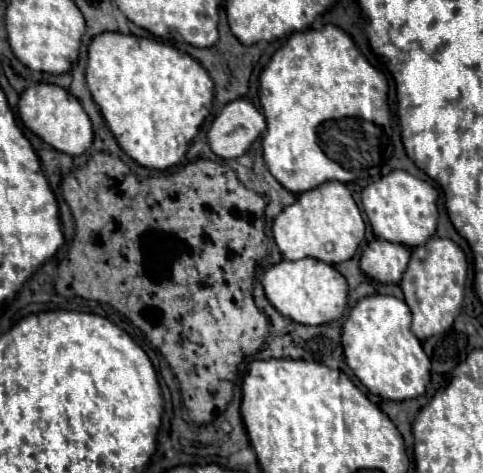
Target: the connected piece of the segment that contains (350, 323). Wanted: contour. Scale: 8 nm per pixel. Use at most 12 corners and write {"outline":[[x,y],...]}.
{"outline":[[366,296],[342,328],[354,376],[384,400],[426,392],[410,308]]}

